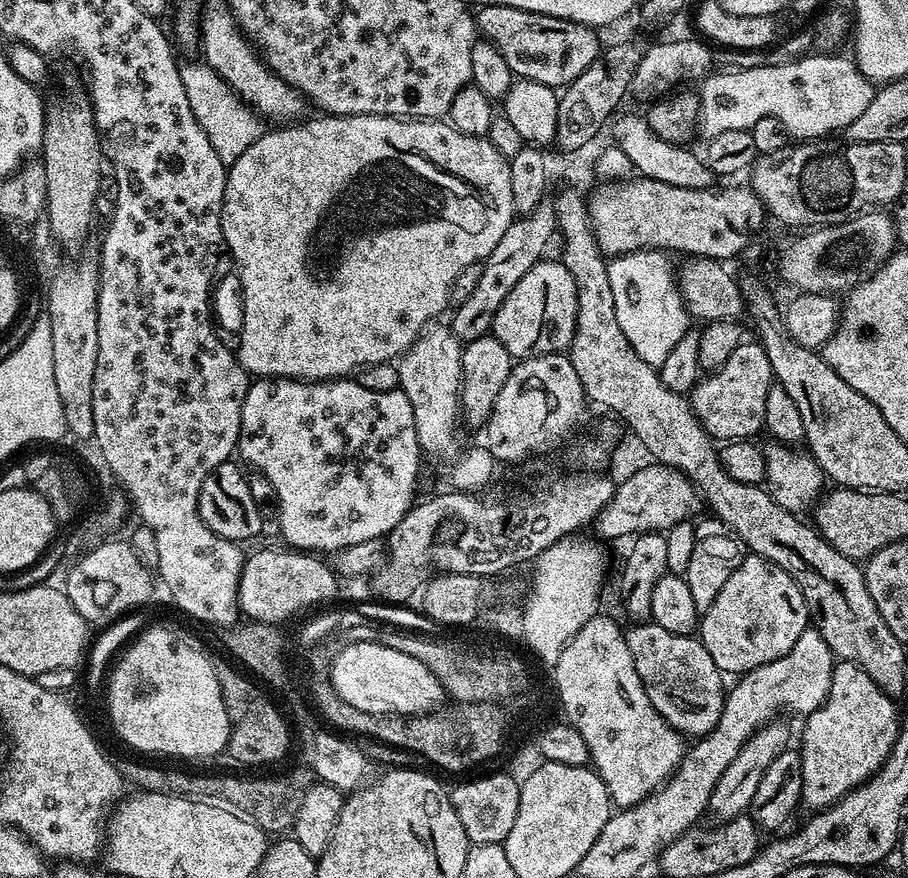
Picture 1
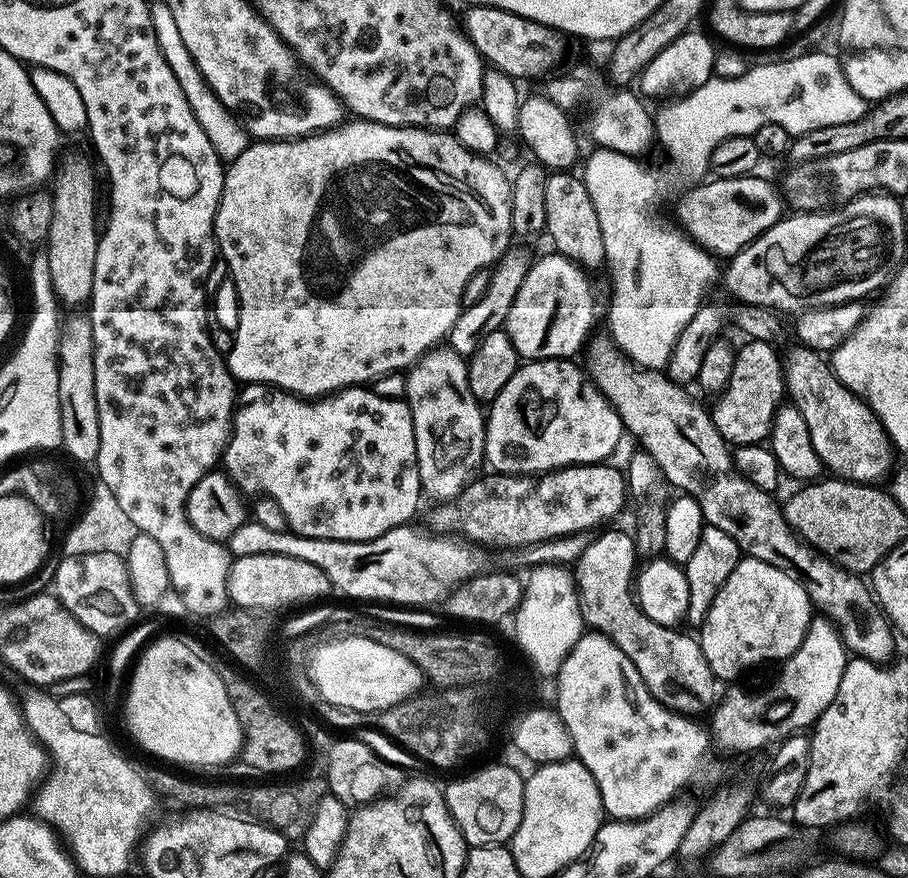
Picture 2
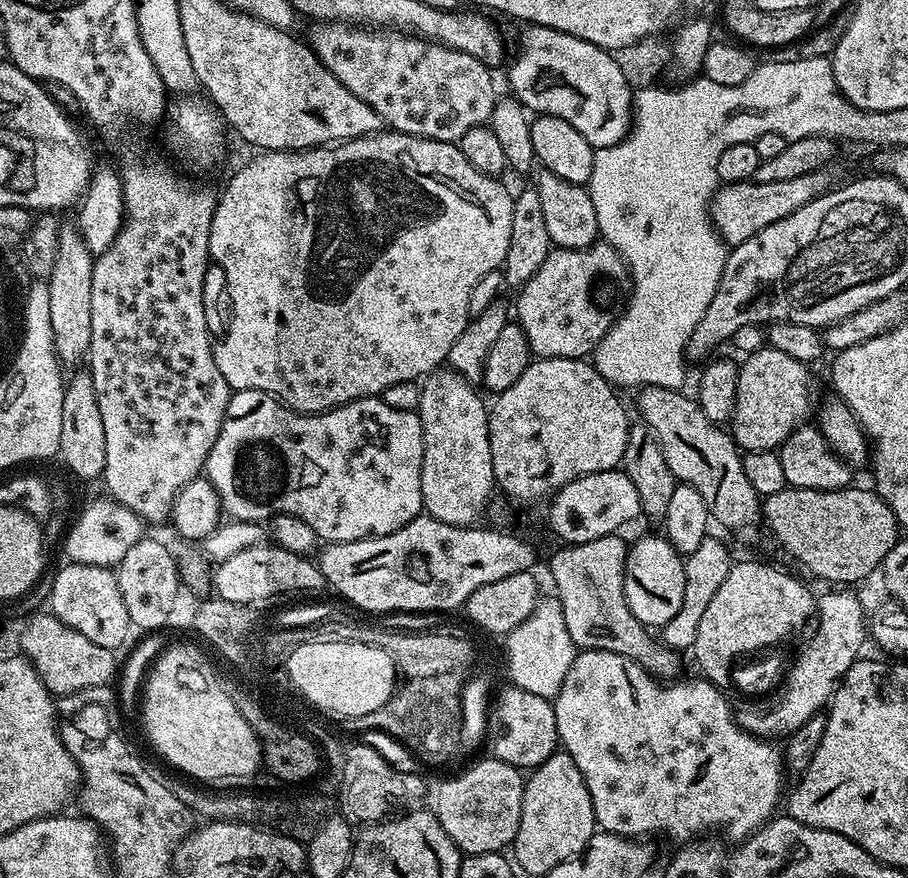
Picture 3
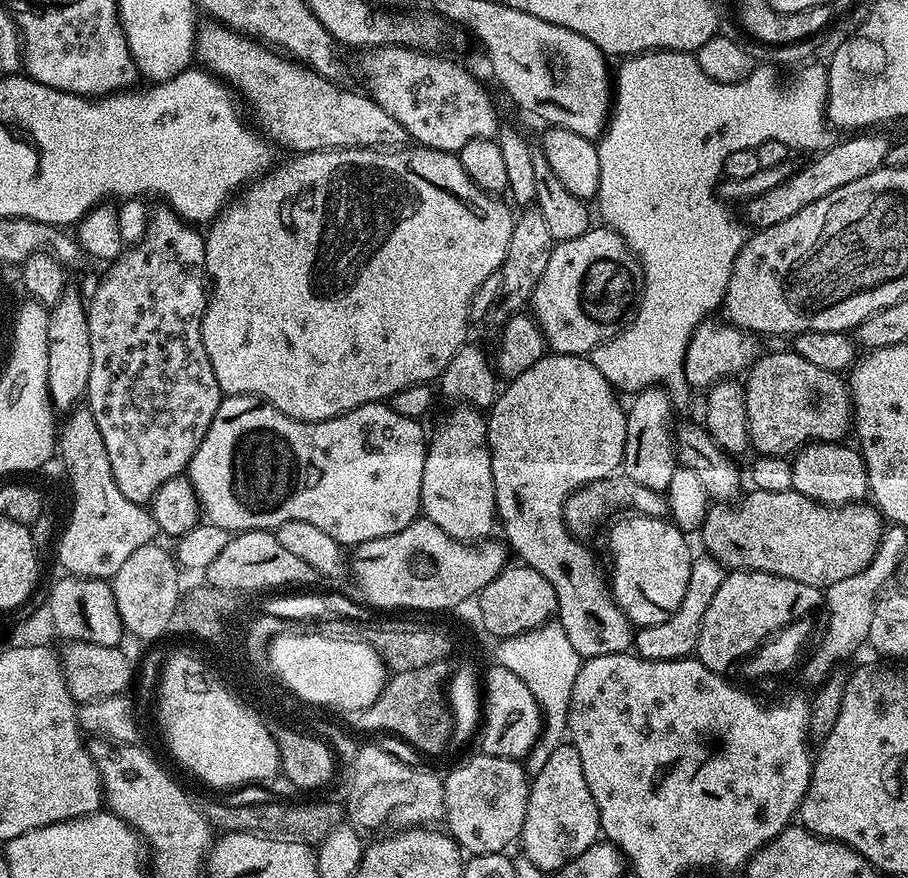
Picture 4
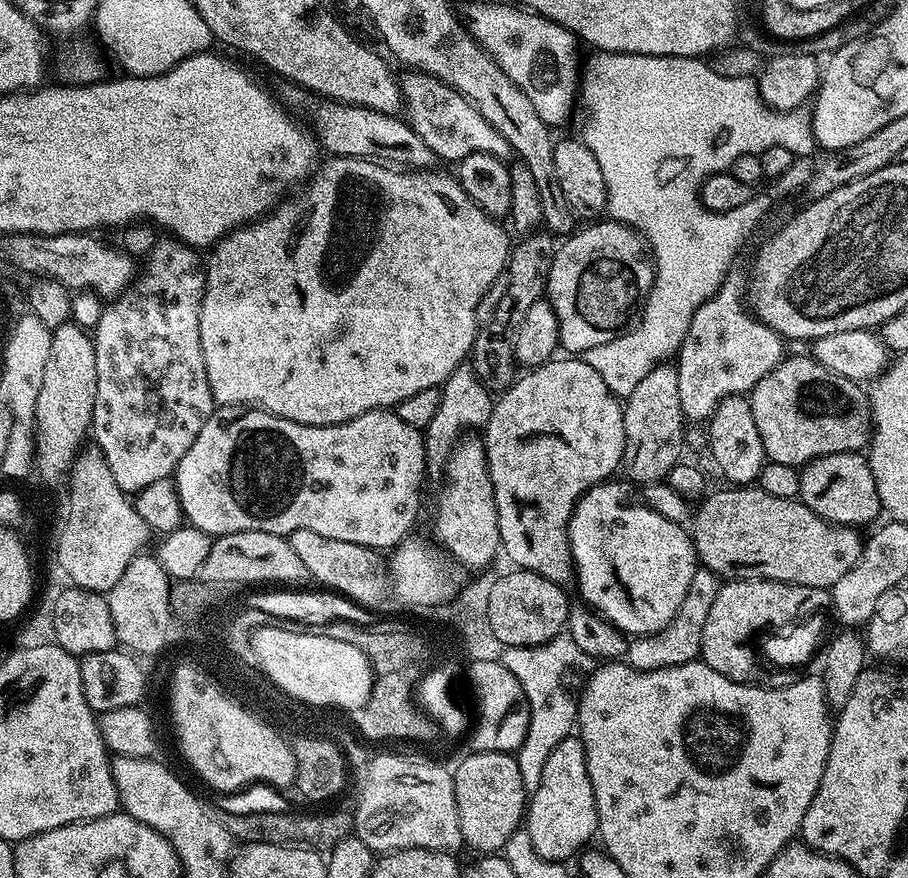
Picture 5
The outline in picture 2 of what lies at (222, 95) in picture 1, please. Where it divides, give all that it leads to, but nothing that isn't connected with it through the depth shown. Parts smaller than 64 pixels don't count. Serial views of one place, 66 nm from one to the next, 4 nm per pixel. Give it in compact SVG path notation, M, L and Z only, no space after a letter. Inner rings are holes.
M158 2L158 4L151 5L150 11L156 40L160 43L160 49L166 62L170 62L170 70L174 70L174 74L178 78L178 86L182 86L182 94L186 94L186 98L190 102L190 110L194 110L194 118L198 118L198 126L202 126L202 130L206 130L206 138L210 138L210 146L214 146L214 150L220 155L221 160L230 162L234 158L238 158L238 154L242 154L242 150L248 148L250 137L245 132L237 113L226 107L215 96L211 86L204 81L198 66L195 65L194 58L190 56L185 43L182 42L170 7L165 2Z

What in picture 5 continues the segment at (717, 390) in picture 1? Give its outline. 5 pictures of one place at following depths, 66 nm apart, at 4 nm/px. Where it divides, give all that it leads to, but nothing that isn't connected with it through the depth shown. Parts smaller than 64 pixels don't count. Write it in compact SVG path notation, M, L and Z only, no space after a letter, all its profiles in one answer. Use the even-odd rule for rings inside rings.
M811 355L791 356L781 360L750 393L765 457L799 469L814 458L867 449L873 430L867 391L857 381L826 370Z

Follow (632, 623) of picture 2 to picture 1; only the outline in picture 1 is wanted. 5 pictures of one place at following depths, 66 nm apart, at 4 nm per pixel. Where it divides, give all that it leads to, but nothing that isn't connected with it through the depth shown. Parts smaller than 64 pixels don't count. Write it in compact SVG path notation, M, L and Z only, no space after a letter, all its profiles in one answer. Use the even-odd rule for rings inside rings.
M636 622L631 626L624 633L626 646L630 646L638 678L642 678L646 698L650 698L654 710L685 738L699 738L714 730L722 714L726 683L704 643L695 635L670 634L670 630L662 630L655 622Z

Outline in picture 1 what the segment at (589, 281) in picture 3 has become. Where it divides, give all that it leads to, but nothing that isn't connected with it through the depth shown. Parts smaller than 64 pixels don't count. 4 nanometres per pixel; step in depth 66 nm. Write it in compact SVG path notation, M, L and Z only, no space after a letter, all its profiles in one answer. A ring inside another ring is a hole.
M545 258L534 265L514 286L494 314L490 335L498 338L511 354L513 361L528 360L532 356L551 356L567 349L574 338L578 294L572 272L559 259Z

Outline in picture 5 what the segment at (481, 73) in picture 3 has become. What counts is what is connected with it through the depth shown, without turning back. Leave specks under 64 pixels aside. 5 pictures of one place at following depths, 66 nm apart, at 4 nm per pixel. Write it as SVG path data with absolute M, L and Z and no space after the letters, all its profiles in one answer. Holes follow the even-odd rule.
M408 70L399 77L400 99L402 101L402 112L406 117L409 126L434 150L434 154L441 161L452 160L458 162L470 154L490 154L494 158L505 162L513 159L514 153L510 142L478 114L475 106L468 101L458 90L443 84L441 80L436 80L433 76L428 76L425 72Z

